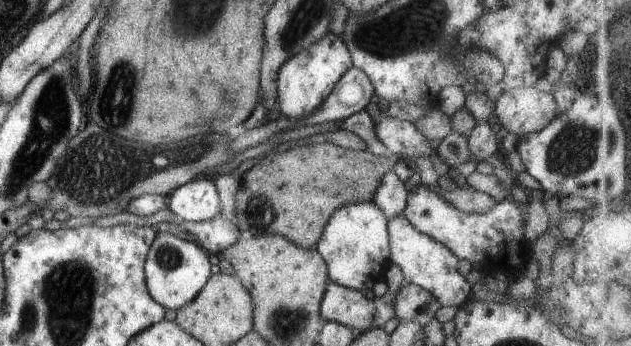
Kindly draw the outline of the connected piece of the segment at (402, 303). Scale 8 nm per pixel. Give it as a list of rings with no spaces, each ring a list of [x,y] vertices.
[[[404,283],[395,295],[395,317],[400,322],[413,321],[419,325],[427,325],[440,307],[437,297],[413,283]]]

